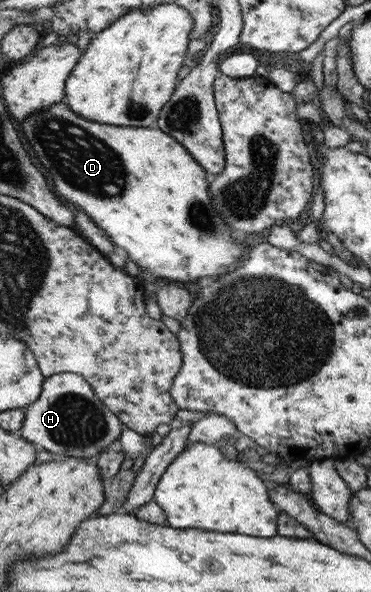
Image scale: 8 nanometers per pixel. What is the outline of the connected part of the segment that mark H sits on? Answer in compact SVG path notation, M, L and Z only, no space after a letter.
M78 373L58 374L46 378L43 394L27 408L21 434L39 448L59 457L96 459L120 437L125 425L96 396L94 386Z

